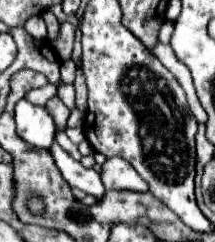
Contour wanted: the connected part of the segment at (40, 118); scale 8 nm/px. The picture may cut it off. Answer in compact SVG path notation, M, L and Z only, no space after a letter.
M26 98L16 104L16 126L20 138L34 148L50 148L54 142L54 118L44 106L36 106Z

